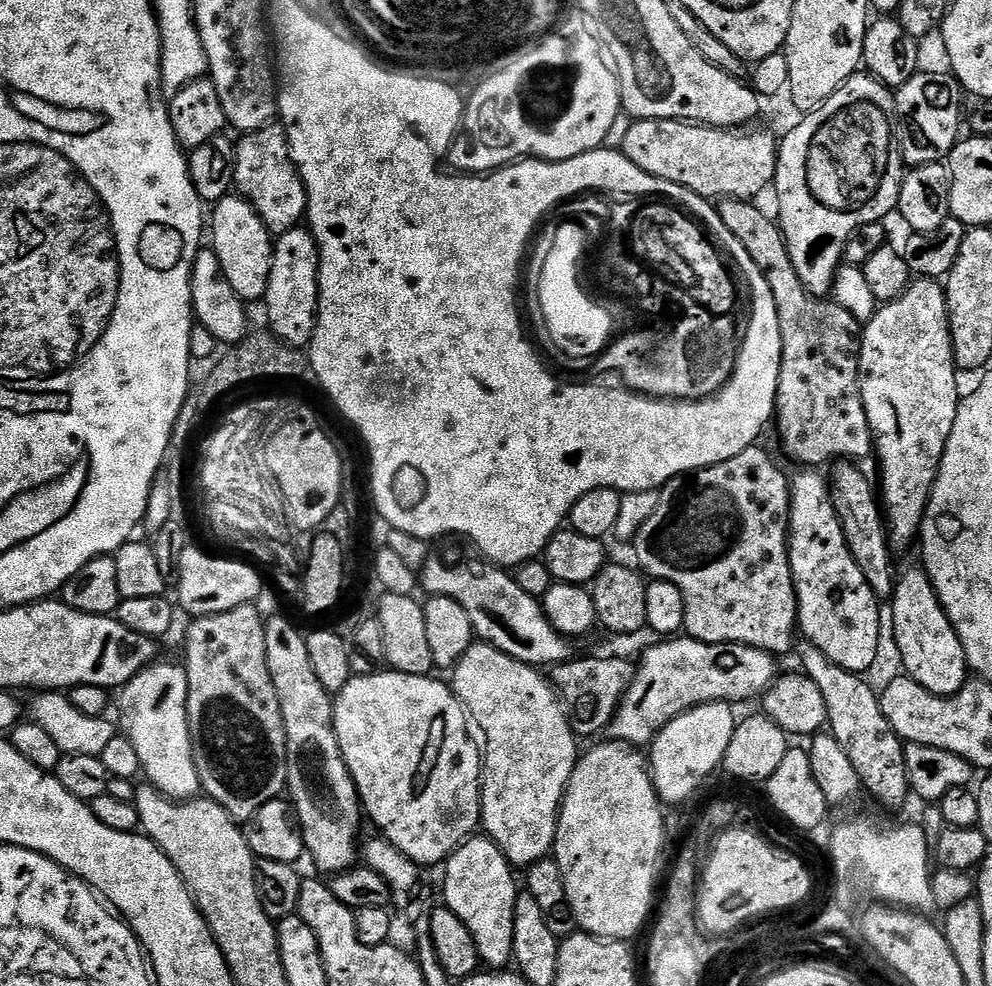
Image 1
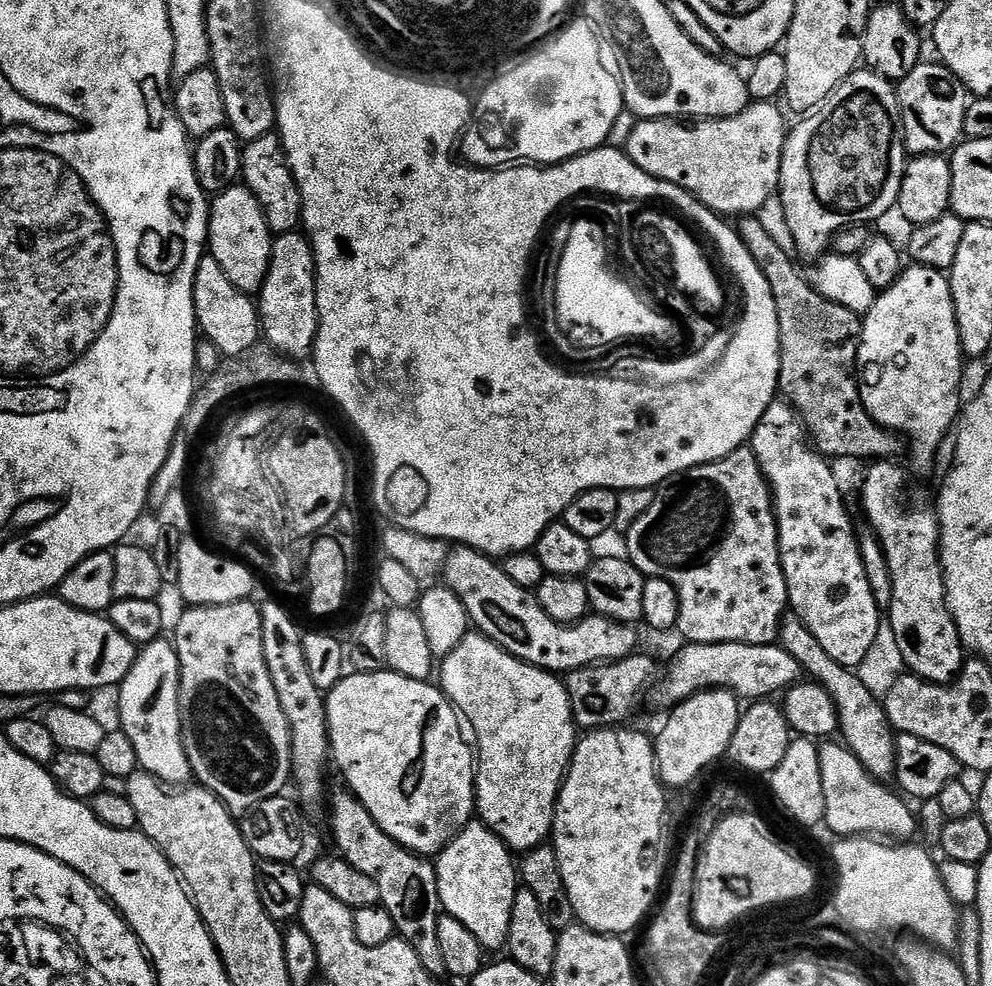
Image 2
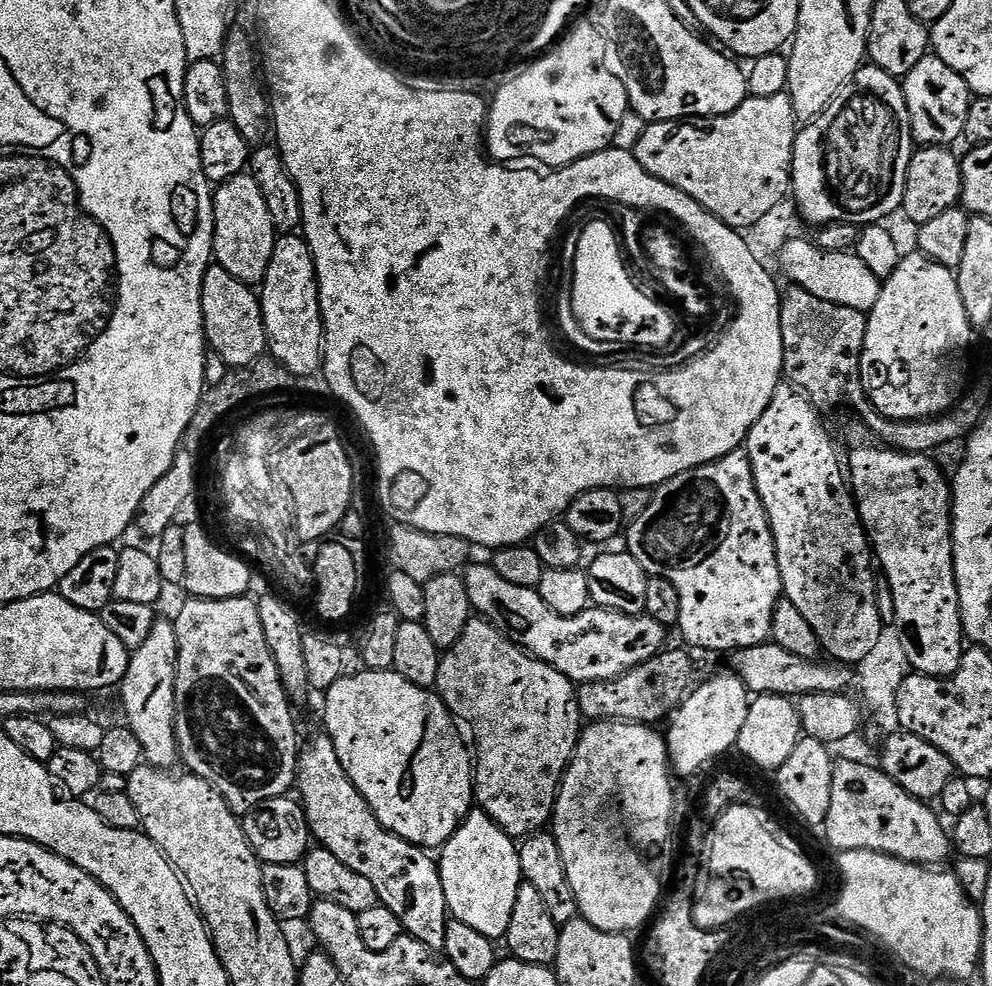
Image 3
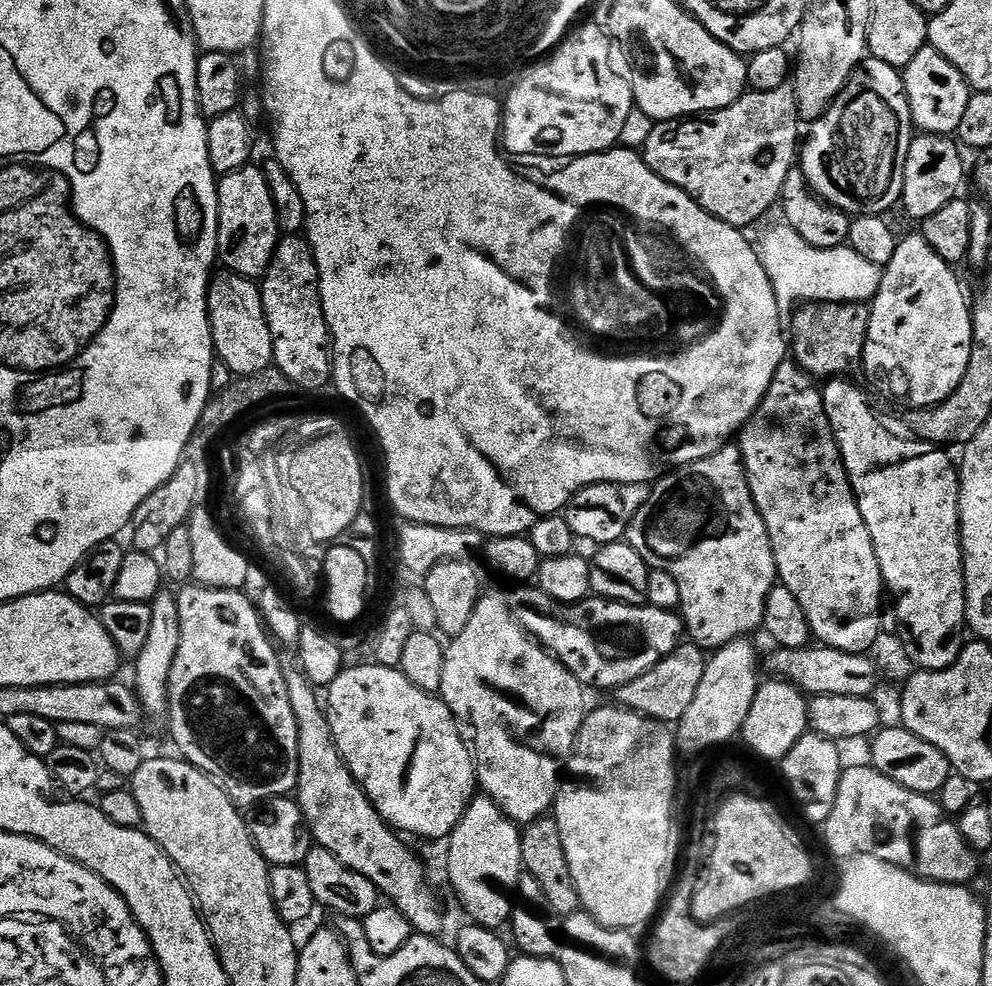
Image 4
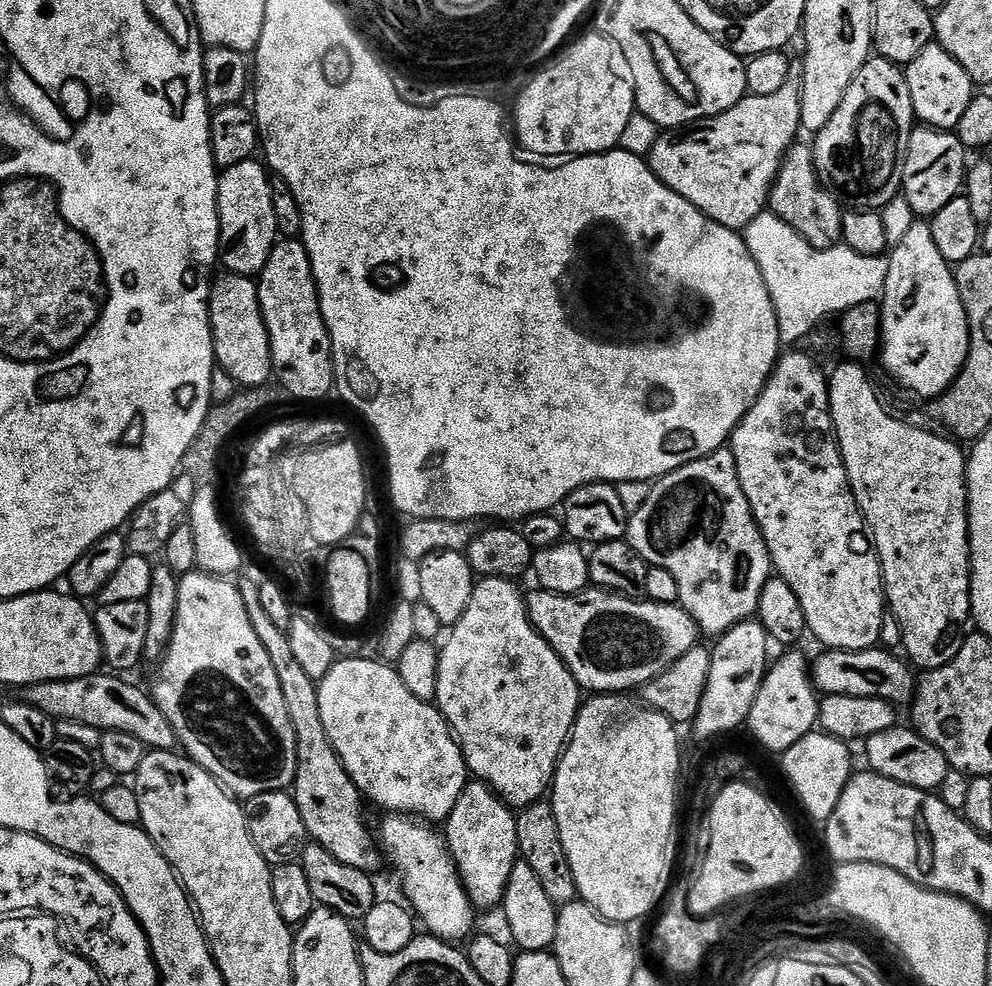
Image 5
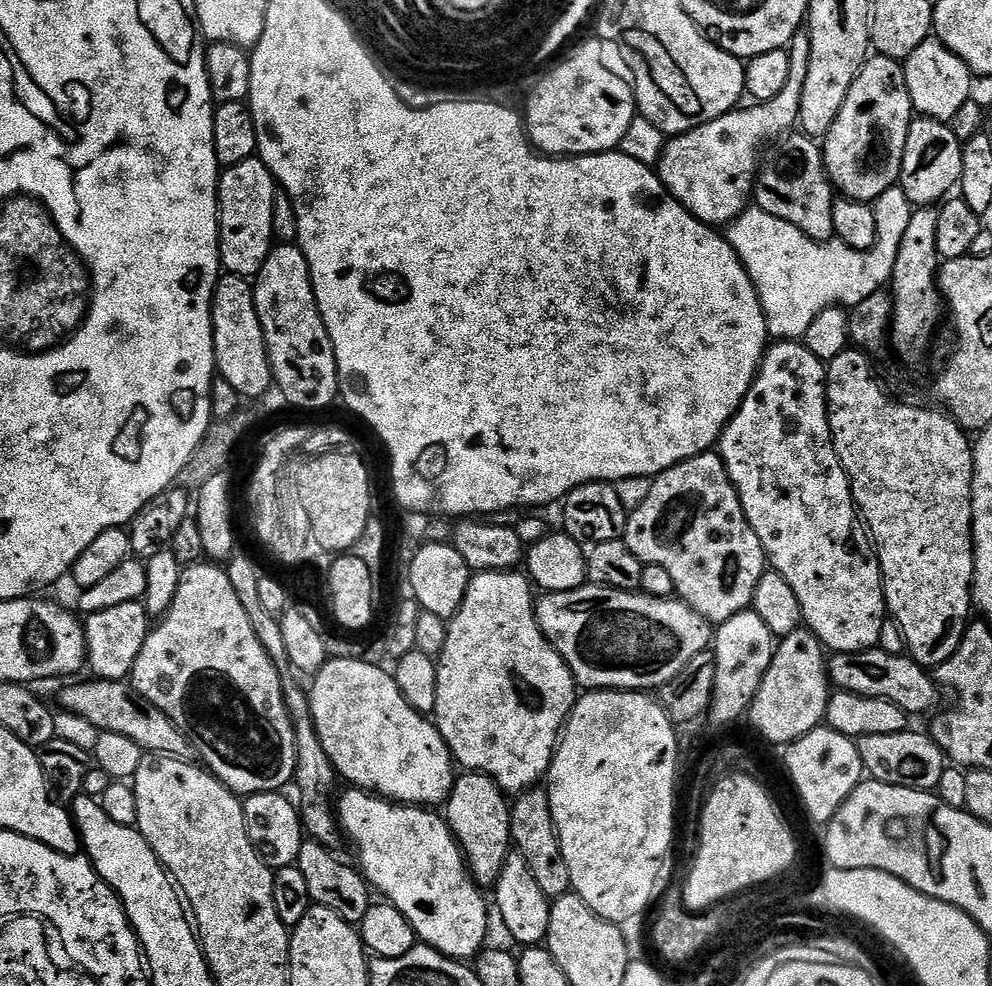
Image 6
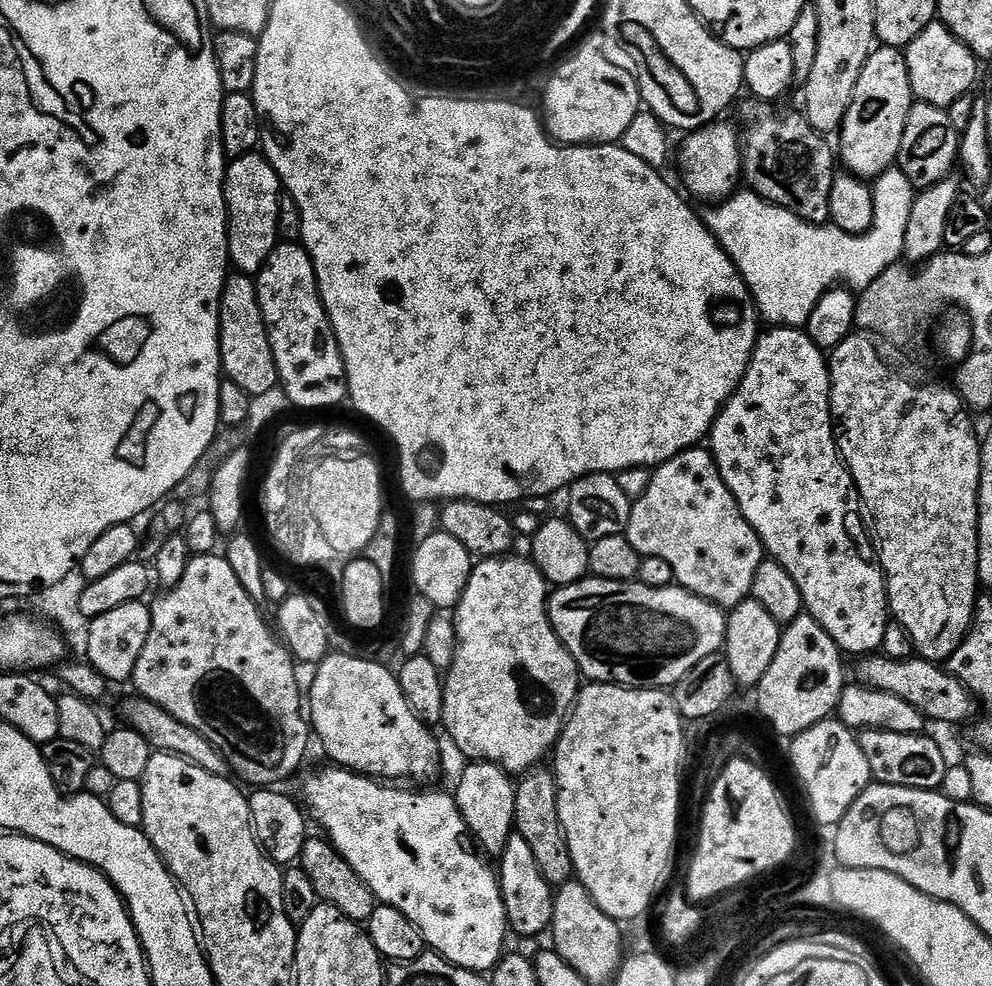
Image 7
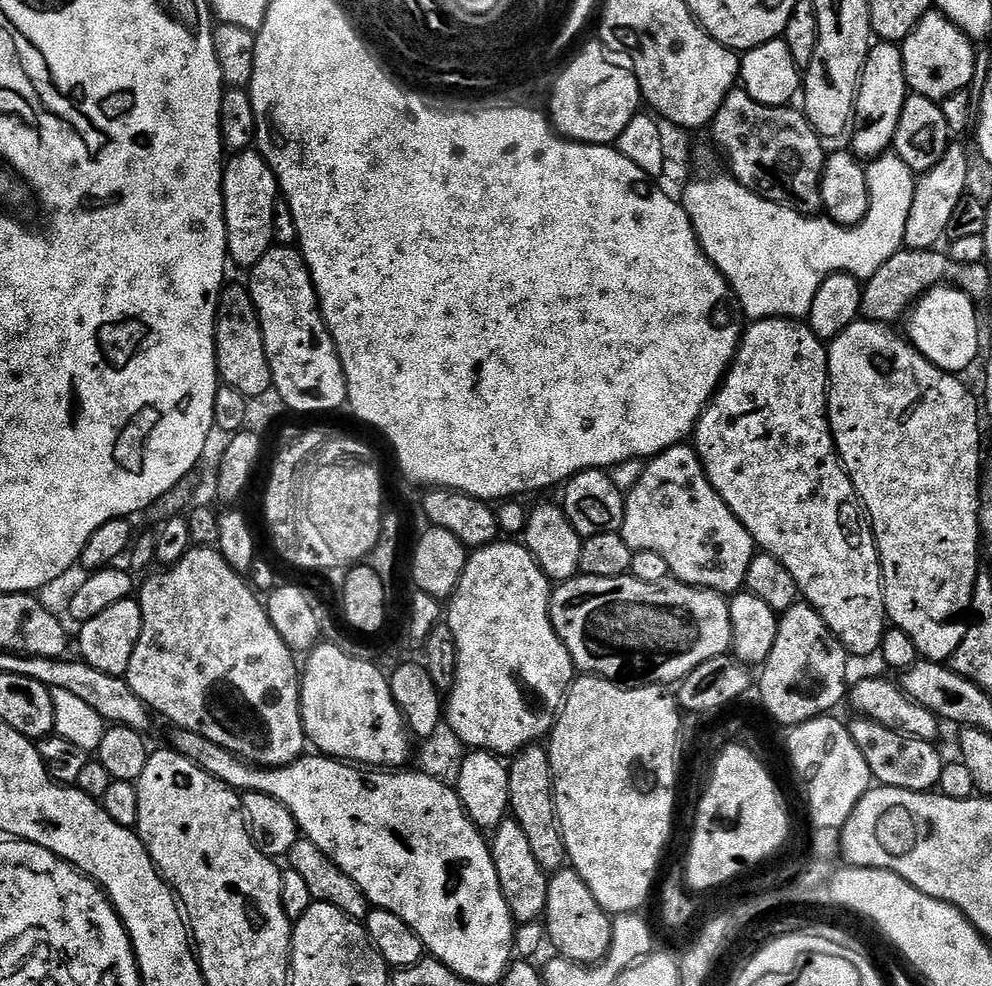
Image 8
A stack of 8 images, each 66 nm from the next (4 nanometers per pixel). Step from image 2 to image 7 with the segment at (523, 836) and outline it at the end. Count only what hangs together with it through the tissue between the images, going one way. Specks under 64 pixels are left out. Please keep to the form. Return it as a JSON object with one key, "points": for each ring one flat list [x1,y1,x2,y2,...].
{"points":[[516,554,497,556,495,560,480,560,475,565,466,582,466,590,462,594,459,604,454,609,456,633,458,634,458,650,454,654,454,662,447,669,444,680,444,719,442,728,448,731,450,739,456,743,456,748,462,755,468,756,469,761,485,760,496,764,509,774,523,774,539,765,544,755,551,753,556,747,556,742,564,730,564,721,568,713,572,711,572,705,576,703,576,697,580,694,582,677,580,668,574,662,574,658,566,650,566,646,558,638,548,620,548,598,550,585,544,579,544,575,537,570,535,564,527,559,519,560]]}

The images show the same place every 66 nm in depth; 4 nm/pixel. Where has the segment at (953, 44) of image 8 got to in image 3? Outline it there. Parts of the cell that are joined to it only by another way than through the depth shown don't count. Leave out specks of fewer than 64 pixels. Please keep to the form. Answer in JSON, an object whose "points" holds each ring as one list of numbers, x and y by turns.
{"points":[[935,54,924,56,920,62,907,76,903,77,902,87,904,97,906,98,906,110,910,114,910,130,912,131,913,141,920,146,952,146,955,140,958,141,964,135,966,118,968,111,974,99,971,92,968,91,966,82,946,62,942,62]]}

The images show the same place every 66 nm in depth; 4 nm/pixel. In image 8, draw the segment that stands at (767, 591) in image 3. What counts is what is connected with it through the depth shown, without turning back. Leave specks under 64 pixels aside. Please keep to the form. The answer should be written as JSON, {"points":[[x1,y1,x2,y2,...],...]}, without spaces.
{"points":[[687,443,647,461,638,486,627,493,622,535,633,552,662,554,679,583,721,594,735,594,747,585,750,562,758,554,746,526,714,490,695,447]]}

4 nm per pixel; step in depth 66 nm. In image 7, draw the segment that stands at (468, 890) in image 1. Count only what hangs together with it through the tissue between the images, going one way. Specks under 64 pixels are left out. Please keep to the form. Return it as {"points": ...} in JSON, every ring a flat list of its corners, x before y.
{"points":[[478,760,465,763,465,765,464,773,461,774,460,781,457,782,456,789,454,789,456,805,473,841,489,857,491,857,490,855,492,858,499,857,506,842,514,835,516,784,513,777,496,764]]}

